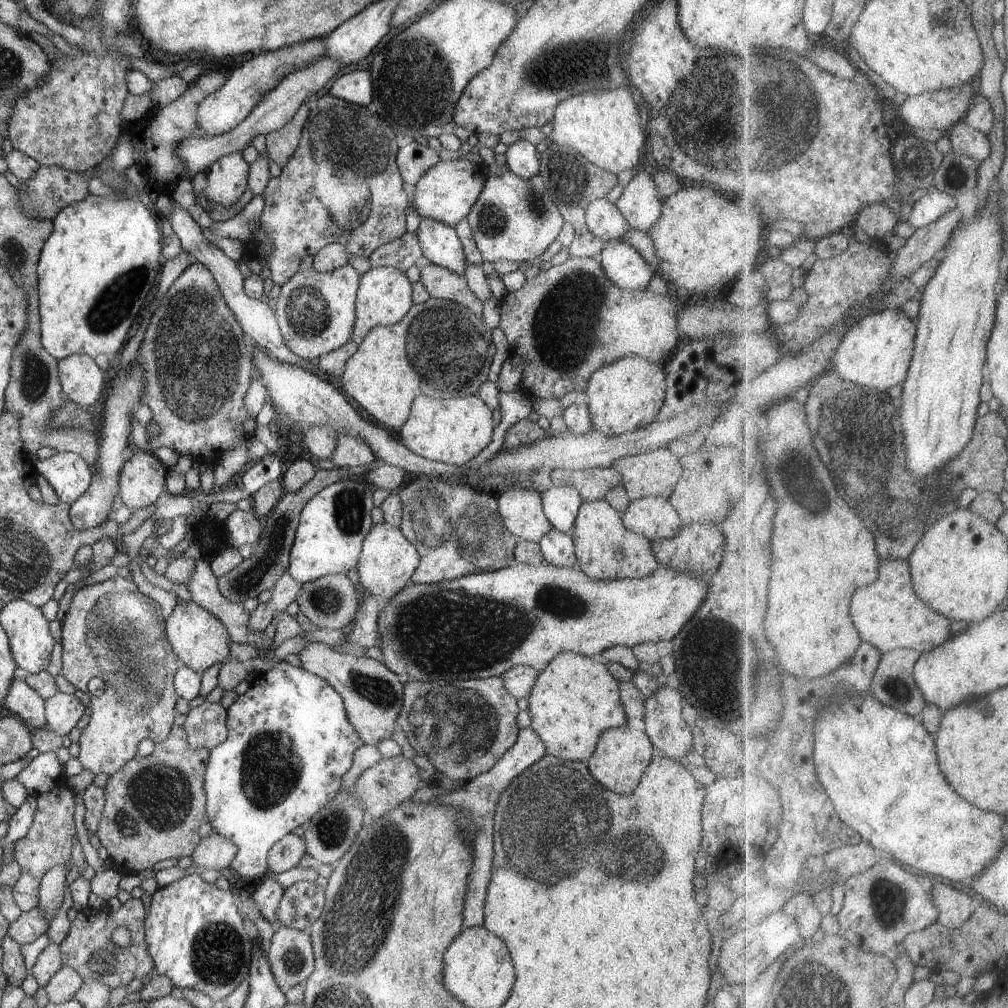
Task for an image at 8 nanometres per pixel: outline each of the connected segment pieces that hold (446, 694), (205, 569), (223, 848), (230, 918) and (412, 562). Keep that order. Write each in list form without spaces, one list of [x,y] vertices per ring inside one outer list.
[[[500,676],[452,682],[448,686],[440,682],[408,680],[403,686],[402,698],[403,705],[397,716],[400,730],[418,755],[426,757],[438,773],[454,781],[467,782],[486,772],[516,742],[519,733],[516,724],[516,716],[520,712],[518,700],[506,690]]]
[[[196,554],[195,568],[192,577],[186,584],[186,588],[190,590],[191,600],[194,601],[200,608],[206,609],[210,614],[213,614],[229,632],[231,642],[238,642],[238,644],[257,644],[262,655],[266,654],[270,649],[274,649],[273,642],[262,642],[264,633],[253,633],[249,628],[247,622],[250,614],[244,610],[241,603],[234,603],[227,599],[220,591],[217,583],[217,578],[213,575],[210,564],[206,562],[199,554]]]
[[[213,832],[201,838],[190,857],[199,871],[218,870],[226,873],[237,852],[237,846],[231,840]]]
[[[199,872],[184,875],[152,894],[148,914],[145,914],[144,942],[154,963],[154,972],[167,976],[177,988],[192,988],[208,994],[216,1002],[228,996],[244,979],[248,978],[253,942],[251,927],[238,911],[237,896],[204,881]]]
[[[386,522],[376,523],[363,540],[357,562],[359,582],[381,602],[389,601],[399,590],[409,584],[410,577],[418,568],[421,556],[417,548],[402,534],[399,527]]]

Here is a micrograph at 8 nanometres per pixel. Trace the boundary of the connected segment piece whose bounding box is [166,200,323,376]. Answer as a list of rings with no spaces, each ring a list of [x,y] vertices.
[[[175,200],[173,201],[174,208],[172,208],[172,213],[166,218],[170,221],[174,232],[178,235],[181,247],[190,254],[193,262],[202,264],[202,266],[205,266],[212,273],[214,280],[221,288],[226,304],[234,313],[235,319],[240,323],[250,345],[267,351],[274,359],[290,363],[291,365],[304,367],[306,370],[318,372],[318,374],[323,376],[323,373],[320,372],[320,368],[317,366],[317,360],[307,361],[301,359],[286,346],[274,310],[264,301],[250,298],[246,294],[245,288],[243,287],[245,276],[241,274],[237,262],[229,259],[216,243],[213,243],[213,239],[206,239],[202,233],[203,229],[190,217],[187,210],[181,207]]]

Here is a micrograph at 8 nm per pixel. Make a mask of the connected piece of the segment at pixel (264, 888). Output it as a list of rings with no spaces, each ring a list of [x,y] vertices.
[[[272,875],[264,882],[260,882],[257,889],[251,889],[252,902],[260,914],[273,926],[278,925],[277,910],[284,891],[285,888],[281,887]]]

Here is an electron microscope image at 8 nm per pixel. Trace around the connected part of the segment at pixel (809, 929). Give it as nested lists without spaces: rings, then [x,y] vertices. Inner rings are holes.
[[[810,893],[796,894],[786,903],[786,912],[800,920],[804,938],[814,938],[814,934],[823,926],[825,914],[814,904],[814,900],[814,895],[810,896]]]

